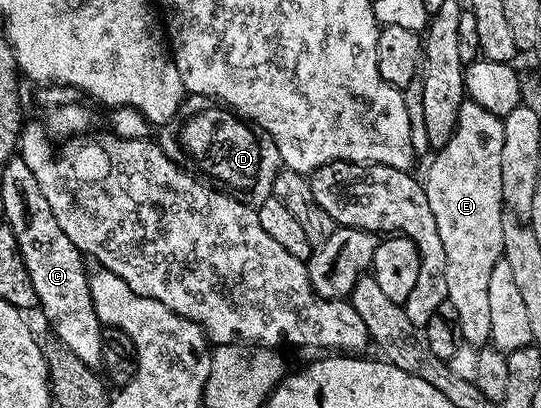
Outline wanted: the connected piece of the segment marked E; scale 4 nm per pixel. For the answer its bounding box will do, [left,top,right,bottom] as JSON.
[423,100,505,347]

